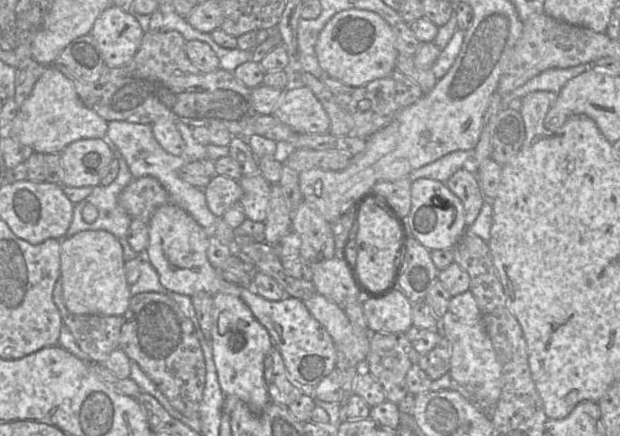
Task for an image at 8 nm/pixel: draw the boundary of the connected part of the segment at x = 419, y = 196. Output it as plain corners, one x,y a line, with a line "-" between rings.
419,178
411,186
411,209
405,217
410,236
429,250
452,249
468,227
462,201
446,183
429,178

